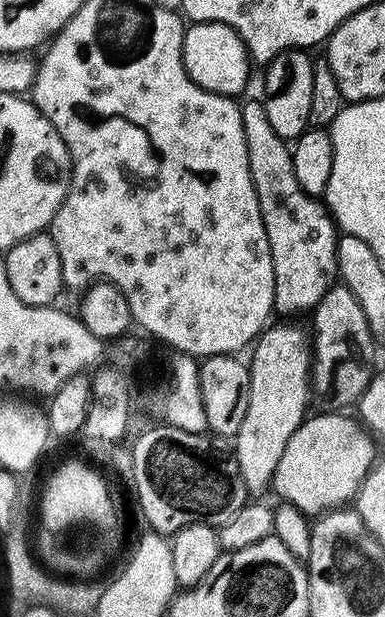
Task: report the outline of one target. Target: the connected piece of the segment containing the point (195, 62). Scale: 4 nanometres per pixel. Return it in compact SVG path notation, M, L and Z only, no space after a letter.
M196 22L184 29L183 67L202 90L211 94L239 96L247 86L250 64L247 45L239 39L239 33L233 28L220 22Z

